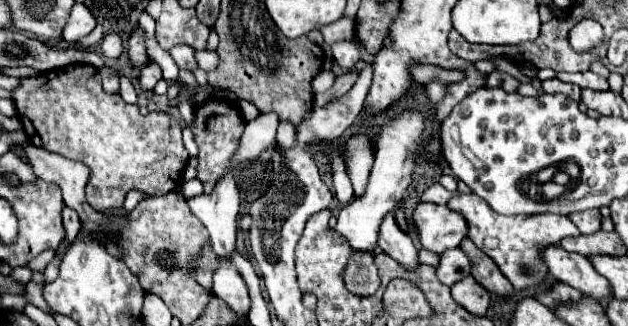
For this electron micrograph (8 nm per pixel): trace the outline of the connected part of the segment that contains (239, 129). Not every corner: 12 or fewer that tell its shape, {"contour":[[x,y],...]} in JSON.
{"contour":[[237,105],[195,107],[197,179],[209,195],[239,147]]}

